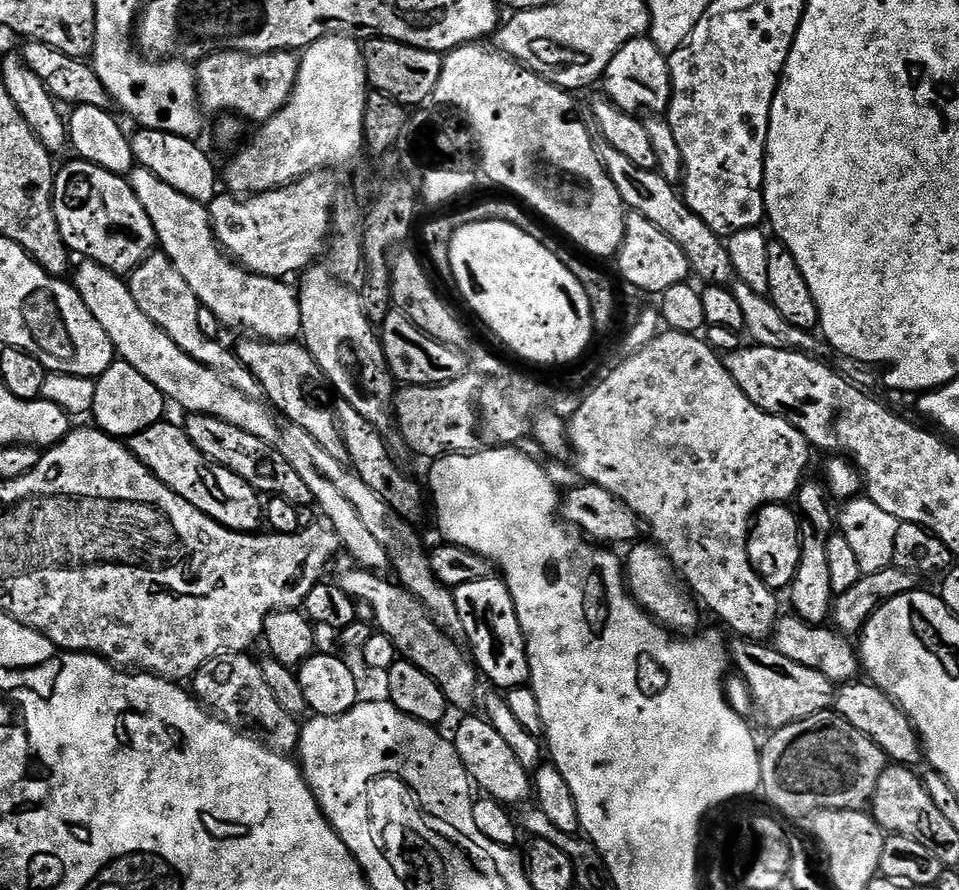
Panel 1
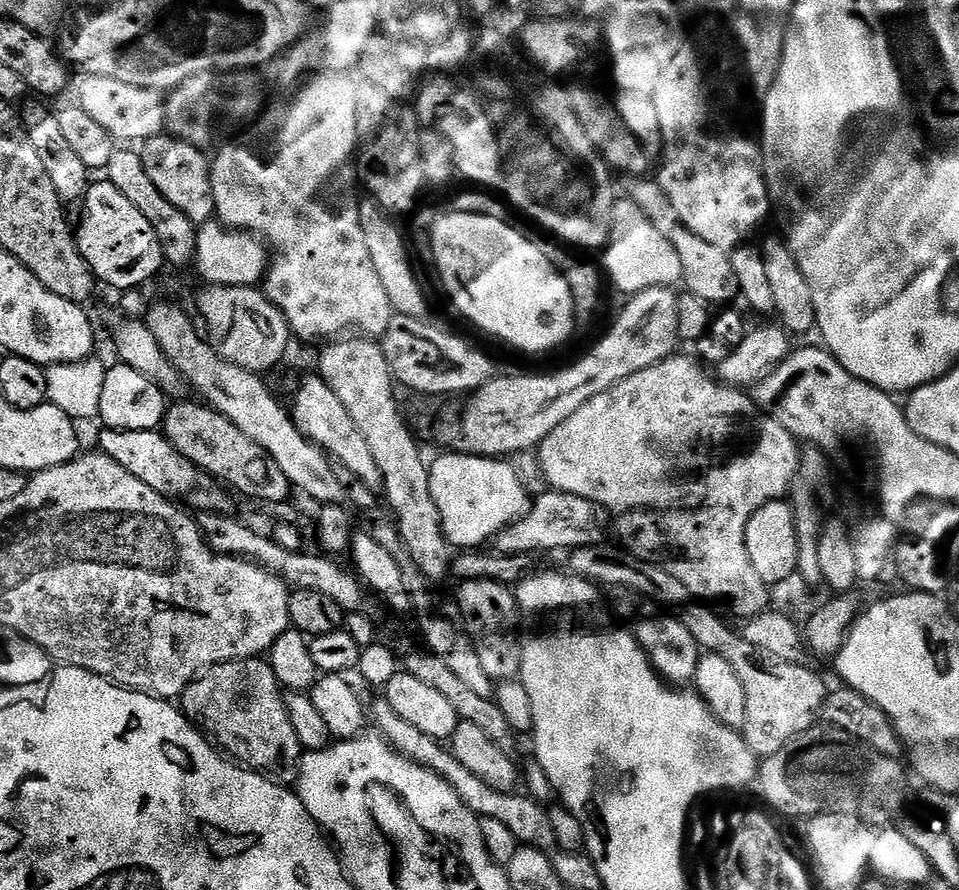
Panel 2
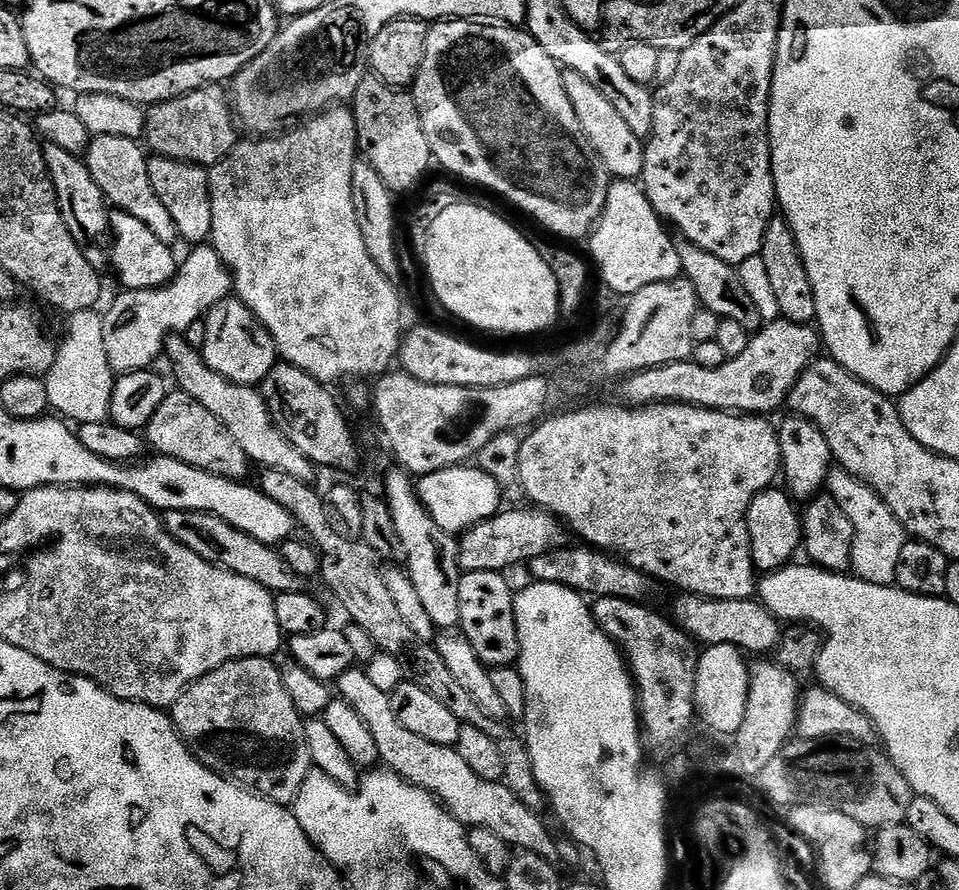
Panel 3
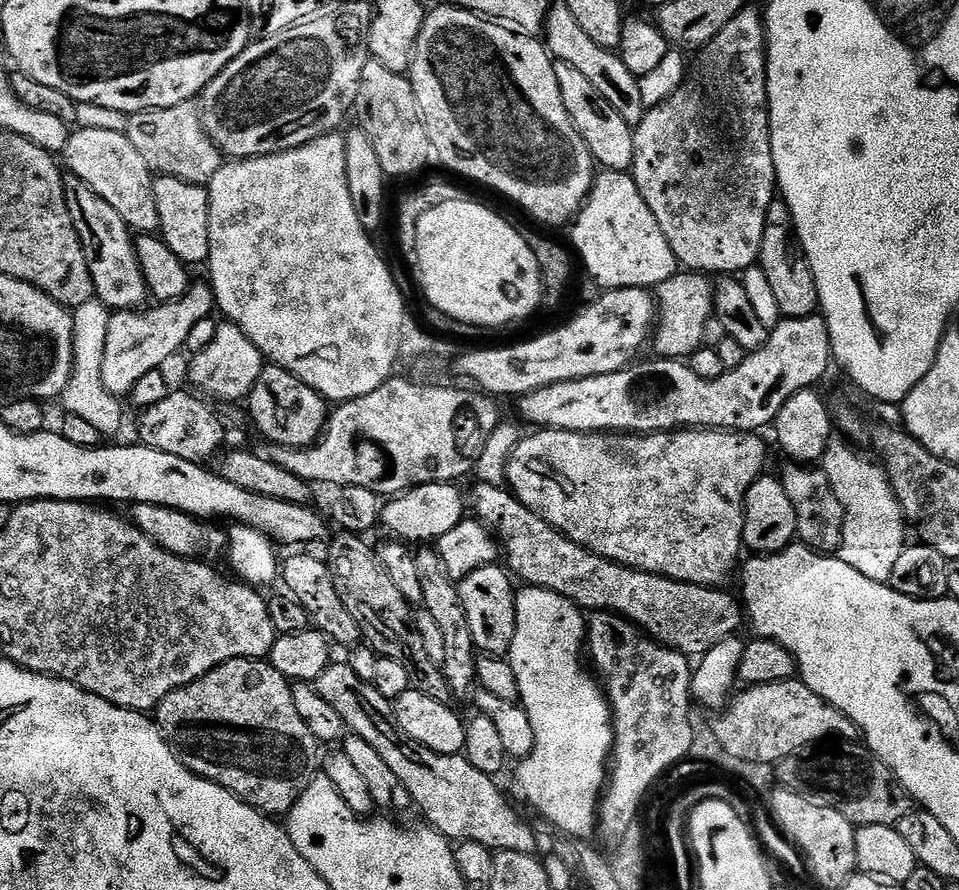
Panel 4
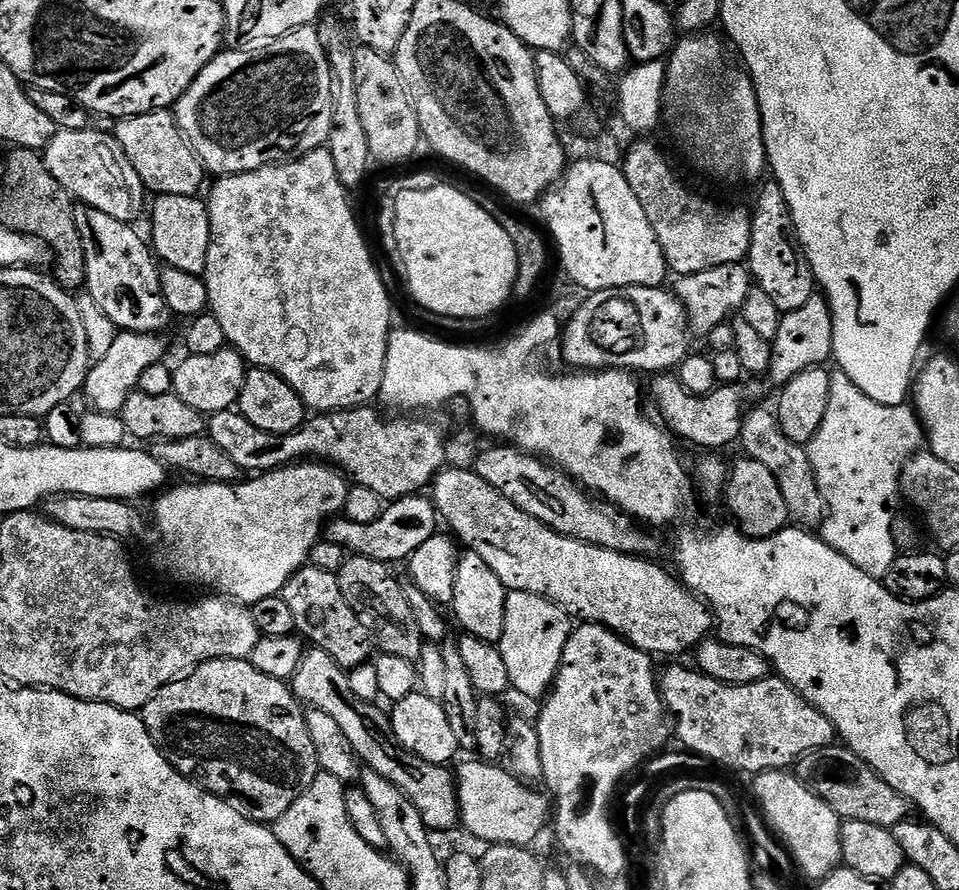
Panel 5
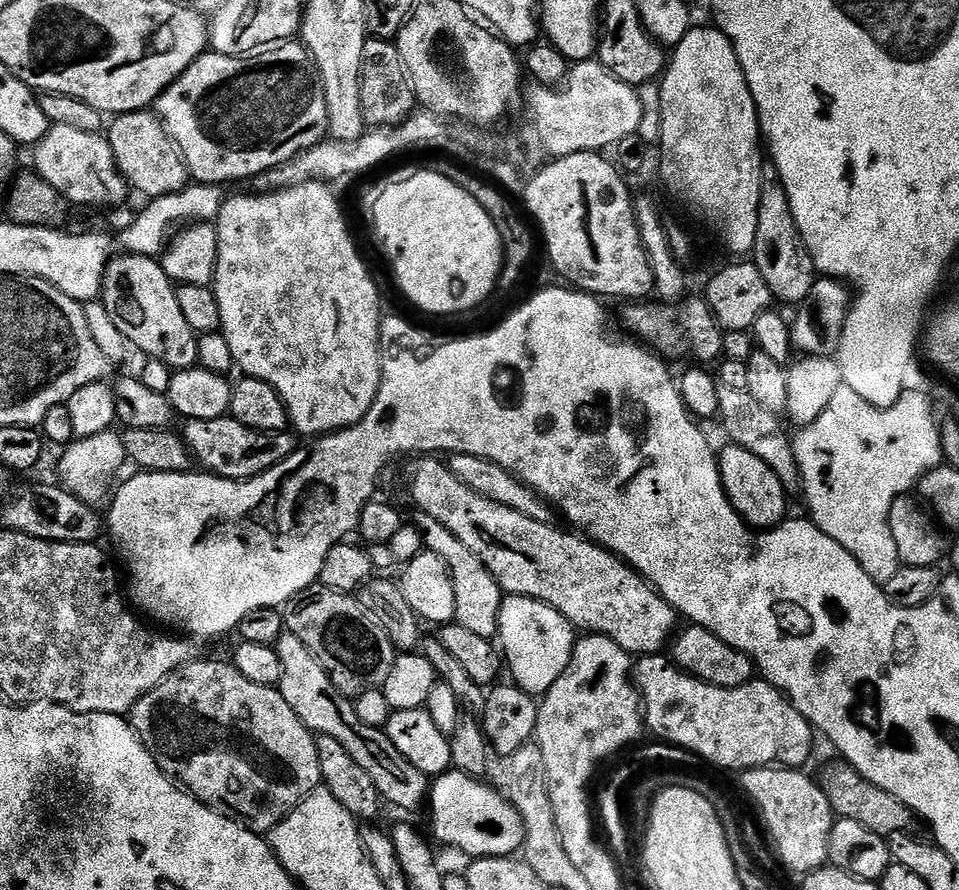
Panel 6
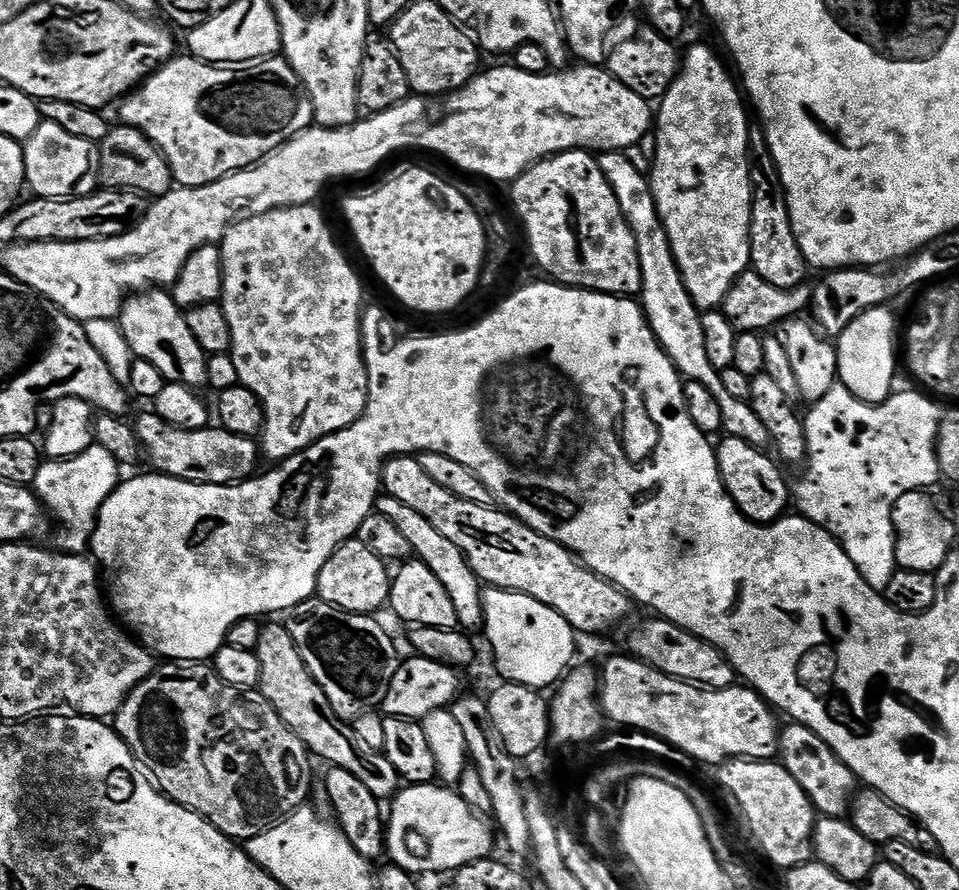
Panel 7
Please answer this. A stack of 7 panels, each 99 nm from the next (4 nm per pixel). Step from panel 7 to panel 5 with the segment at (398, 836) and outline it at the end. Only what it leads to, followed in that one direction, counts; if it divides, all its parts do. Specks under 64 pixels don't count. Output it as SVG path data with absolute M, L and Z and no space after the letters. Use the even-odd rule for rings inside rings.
M464 764L455 769L460 798L460 816L463 827L468 827L472 836L485 840L485 845L519 844L532 846L536 835L550 820L550 800L543 791L535 792L535 787L512 777L512 773L500 766L484 766L475 772ZM500 767L500 768L496 768ZM544 796L545 797L544 797Z

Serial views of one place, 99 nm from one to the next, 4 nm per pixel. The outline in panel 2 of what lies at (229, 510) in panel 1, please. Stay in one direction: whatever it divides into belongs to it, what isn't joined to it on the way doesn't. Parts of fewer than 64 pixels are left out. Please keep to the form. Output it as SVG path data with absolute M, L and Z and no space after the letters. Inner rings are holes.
M104 428L101 433L99 451L114 458L114 462L118 462L122 470L130 470L130 474L134 474L138 482L146 482L150 490L169 498L175 498L187 505L189 509L196 508L195 510L200 512L227 513L229 511L227 496L229 493L225 485L214 479L209 472L201 472L196 468L194 462L190 462L190 458L180 454L164 437L163 431Z

